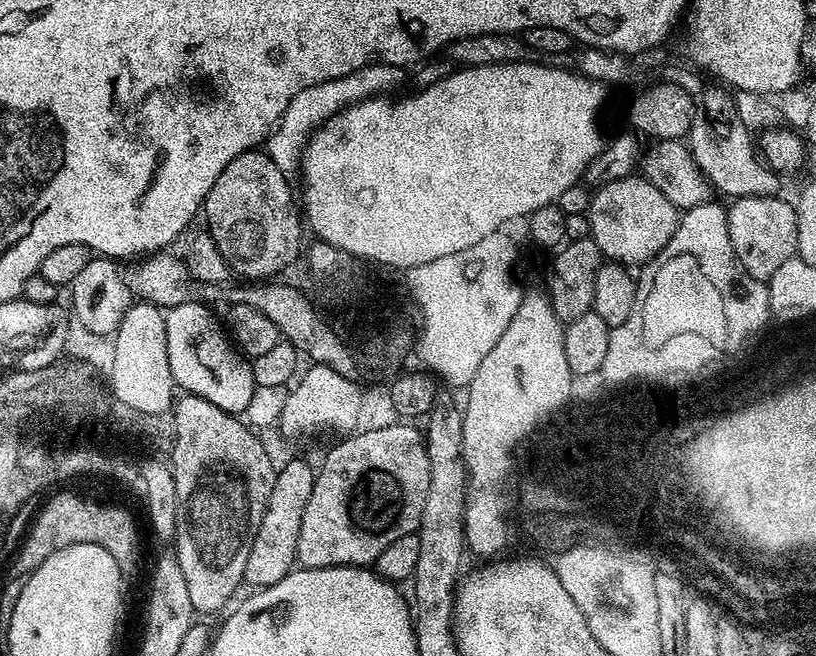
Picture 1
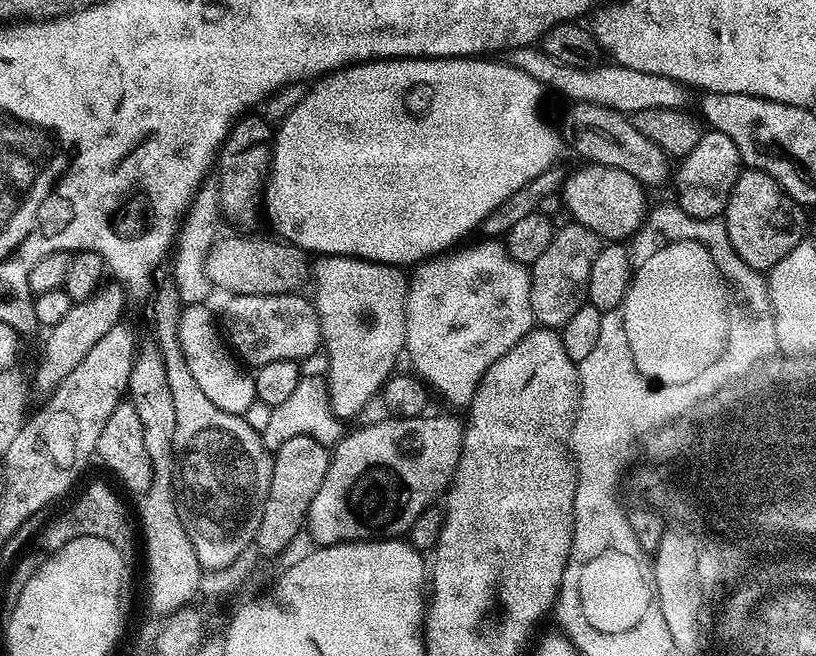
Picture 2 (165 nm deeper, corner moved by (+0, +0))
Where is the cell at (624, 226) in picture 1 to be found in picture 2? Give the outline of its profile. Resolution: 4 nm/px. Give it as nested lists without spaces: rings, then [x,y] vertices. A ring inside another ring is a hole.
[[[585,163],[578,172],[573,171],[564,183],[562,195],[564,207],[568,208],[573,215],[575,223],[586,226],[598,234],[604,242],[624,242],[633,237],[641,229],[645,221],[646,213],[649,211],[650,203],[644,197],[645,185],[638,181],[626,170],[614,170],[614,166],[602,166],[601,164]]]

